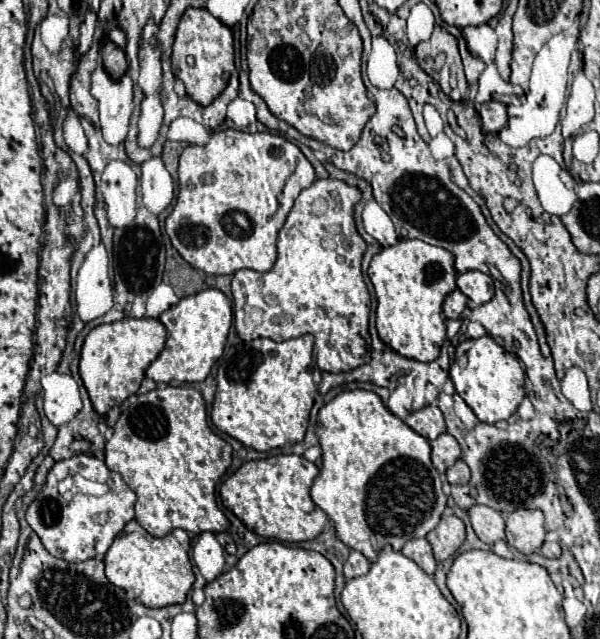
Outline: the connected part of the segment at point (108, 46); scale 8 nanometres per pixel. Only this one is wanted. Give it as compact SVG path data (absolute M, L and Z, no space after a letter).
M105 39L101 45L101 57L103 65L109 71L111 77L121 77L127 71L127 57L125 51L119 49L111 39Z

